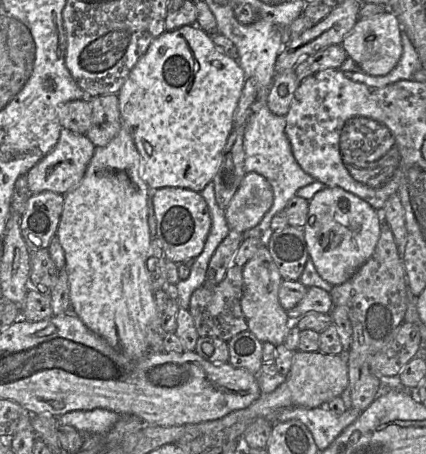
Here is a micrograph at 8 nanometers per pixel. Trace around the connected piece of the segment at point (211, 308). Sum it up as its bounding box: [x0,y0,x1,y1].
[189,238,265,342]

